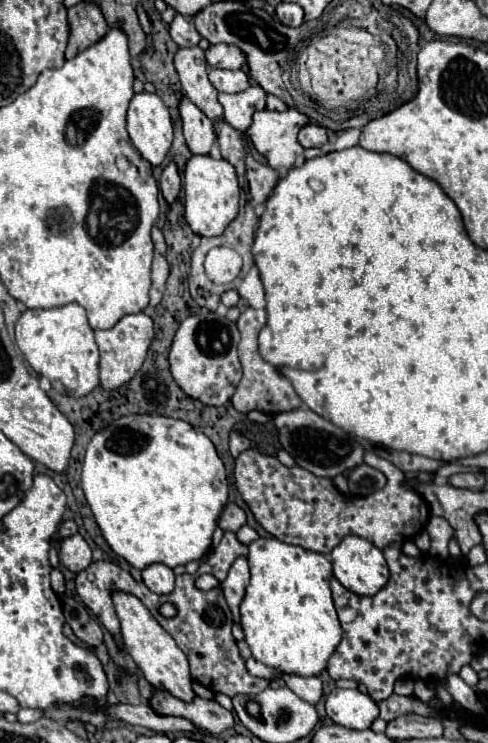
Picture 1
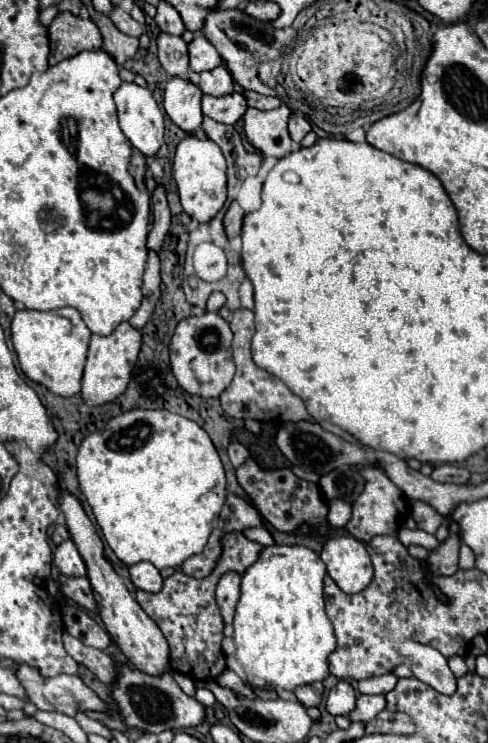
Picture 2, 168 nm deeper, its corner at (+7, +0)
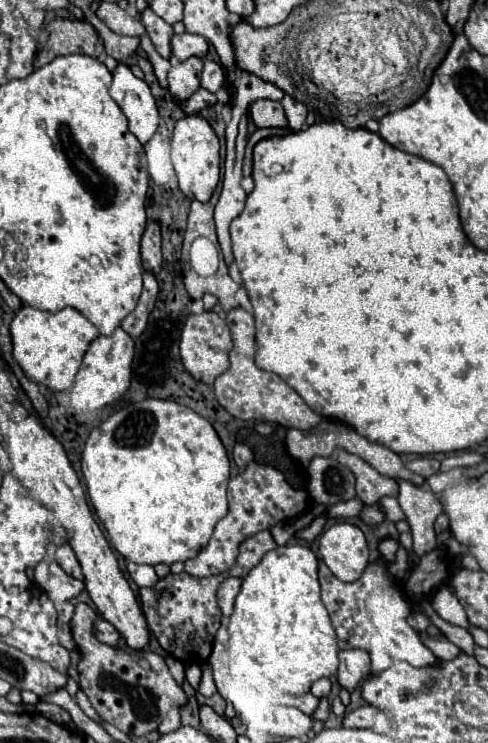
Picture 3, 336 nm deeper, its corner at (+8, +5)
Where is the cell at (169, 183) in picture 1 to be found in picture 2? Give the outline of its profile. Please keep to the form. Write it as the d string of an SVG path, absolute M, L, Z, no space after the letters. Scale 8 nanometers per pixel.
M159 185L151 197L151 205L153 205L153 227L147 239L147 249L149 251L159 251L161 243L169 231L169 205L167 205L167 197L165 197L165 189L163 185Z

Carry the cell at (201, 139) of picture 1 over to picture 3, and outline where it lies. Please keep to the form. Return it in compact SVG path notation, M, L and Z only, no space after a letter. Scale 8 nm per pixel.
M188 58L170 68L168 92L176 104L186 102L200 88L200 72L202 72L200 58Z

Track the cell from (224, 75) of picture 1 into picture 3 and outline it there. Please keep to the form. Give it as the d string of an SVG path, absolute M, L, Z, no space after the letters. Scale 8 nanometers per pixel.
M206 60L202 76L200 76L200 86L210 92L218 92L220 88L224 88L224 84L226 84L224 68L214 60Z

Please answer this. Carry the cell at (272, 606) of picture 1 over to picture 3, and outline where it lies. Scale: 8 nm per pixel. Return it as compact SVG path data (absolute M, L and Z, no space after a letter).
M288 544L270 550L256 568L242 580L242 590L236 596L234 611L229 617L228 643L224 650L213 647L209 662L218 693L234 708L240 722L261 725L260 716L269 714L269 705L282 705L280 701L265 701L280 698L280 691L286 694L306 694L322 676L332 676L338 668L338 642L332 628L330 616L320 600L318 584L318 558L308 546Z

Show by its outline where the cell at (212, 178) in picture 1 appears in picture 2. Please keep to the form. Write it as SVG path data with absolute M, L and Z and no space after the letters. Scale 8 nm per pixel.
M185 135L173 157L173 179L177 183L177 191L181 197L183 209L197 219L199 223L207 223L215 217L215 213L223 207L227 199L227 177L225 177L225 157L217 143L203 135Z

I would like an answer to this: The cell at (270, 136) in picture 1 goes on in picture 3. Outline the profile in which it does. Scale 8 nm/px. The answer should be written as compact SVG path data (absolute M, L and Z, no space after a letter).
M256 100L250 104L250 116L256 128L288 128L286 114L280 102L274 100Z

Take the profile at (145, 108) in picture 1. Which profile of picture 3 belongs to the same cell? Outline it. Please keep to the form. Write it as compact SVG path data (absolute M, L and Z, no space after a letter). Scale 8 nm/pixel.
M118 64L110 84L110 96L128 118L130 132L138 138L140 144L146 144L160 124L156 100L148 84L136 78L126 64Z

